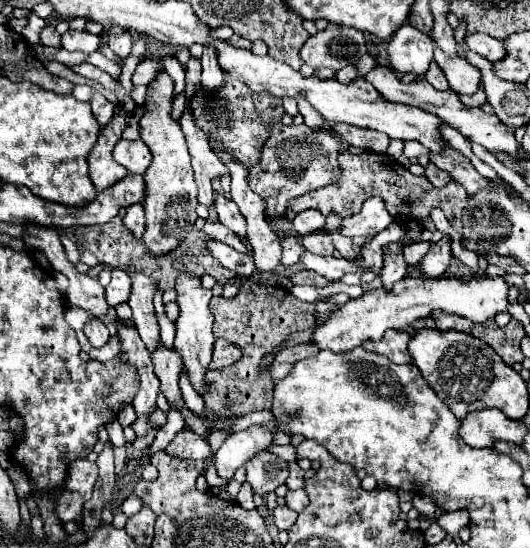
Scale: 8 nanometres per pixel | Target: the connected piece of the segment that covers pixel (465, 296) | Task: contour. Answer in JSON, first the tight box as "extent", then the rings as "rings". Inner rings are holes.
{"extent":[312,275,510,353],"rings":[[[470,275],[468,279],[464,279],[464,277],[442,277],[442,279],[404,277],[390,291],[380,287],[376,291],[364,293],[358,299],[350,299],[336,313],[332,313],[330,319],[326,319],[326,323],[322,323],[316,329],[316,333],[312,335],[312,341],[320,349],[330,349],[334,353],[342,353],[342,351],[350,351],[350,349],[358,347],[364,339],[374,339],[374,341],[382,339],[386,329],[406,329],[414,321],[424,319],[424,317],[428,317],[428,315],[432,315],[436,311],[444,311],[444,313],[450,313],[450,315],[460,315],[464,319],[470,319],[472,323],[488,323],[488,321],[494,321],[494,317],[498,313],[510,309],[508,291],[510,291],[510,283],[504,277],[488,277],[488,275]]]}

